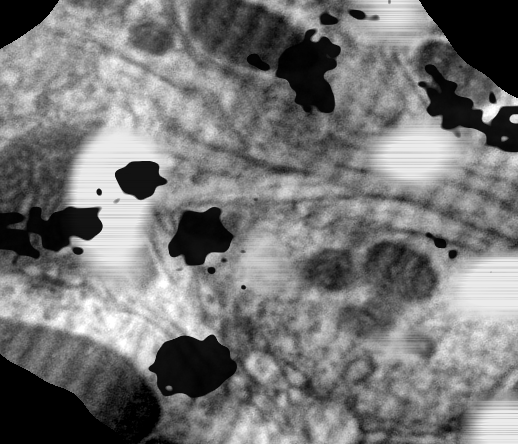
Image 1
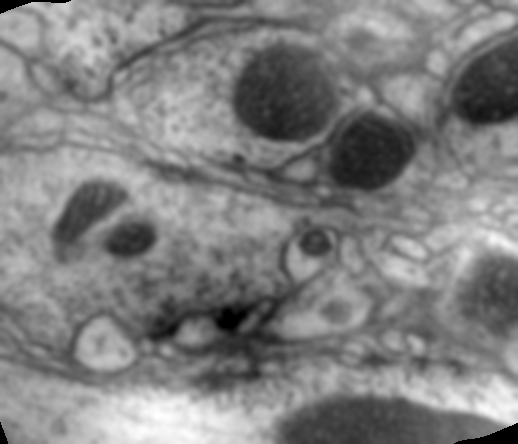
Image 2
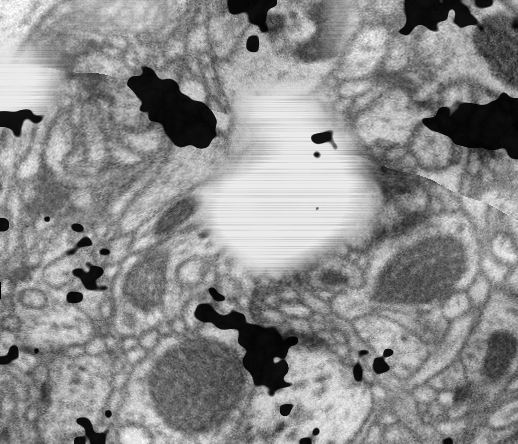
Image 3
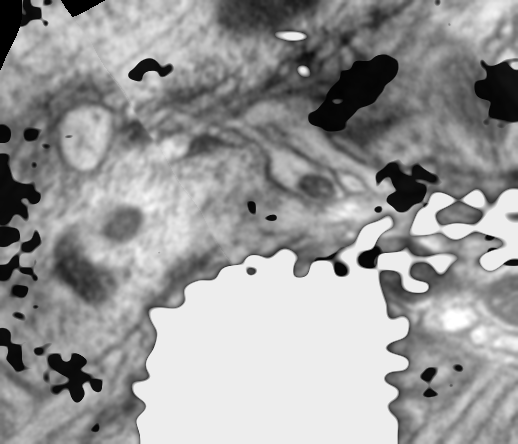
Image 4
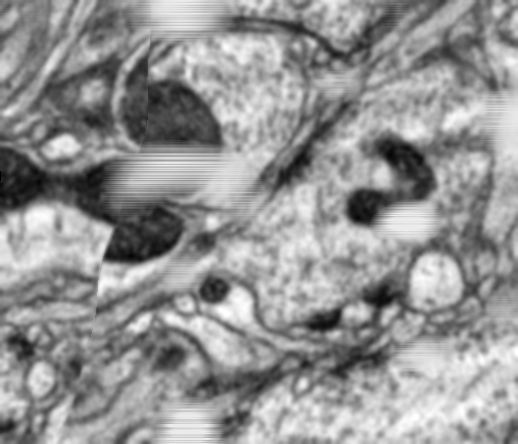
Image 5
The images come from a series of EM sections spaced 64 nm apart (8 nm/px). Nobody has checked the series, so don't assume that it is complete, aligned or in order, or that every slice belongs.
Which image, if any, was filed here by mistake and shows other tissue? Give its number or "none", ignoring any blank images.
3

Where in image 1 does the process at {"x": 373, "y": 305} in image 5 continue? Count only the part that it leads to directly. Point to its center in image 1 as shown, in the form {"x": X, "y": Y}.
{"x": 262, "y": 366}

